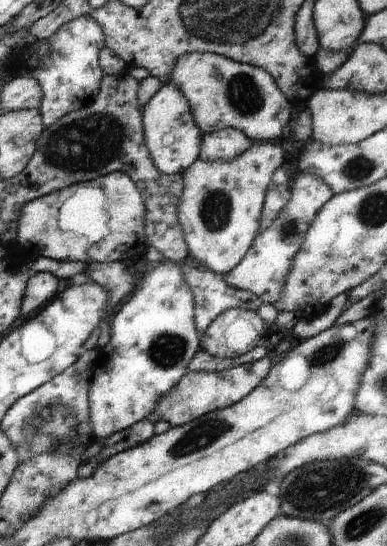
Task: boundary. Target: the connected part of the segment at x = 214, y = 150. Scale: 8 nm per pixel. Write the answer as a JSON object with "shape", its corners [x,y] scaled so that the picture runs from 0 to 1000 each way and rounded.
{"shape":[[[599,234],[525,245],[512,291],[527,295],[602,293],[633,278],[651,262],[654,258],[623,240]]]}

